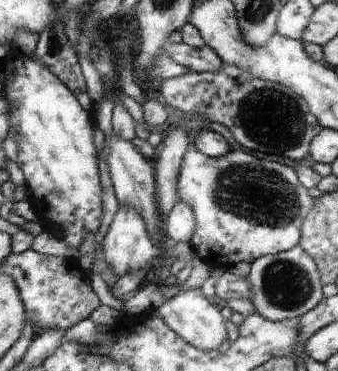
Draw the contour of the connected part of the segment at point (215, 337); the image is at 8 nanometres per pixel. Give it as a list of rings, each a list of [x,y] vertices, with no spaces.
[[[200,289],[180,290],[177,295],[166,300],[154,314],[162,318],[164,323],[186,343],[202,351],[218,350],[218,347],[228,339],[225,319]]]

